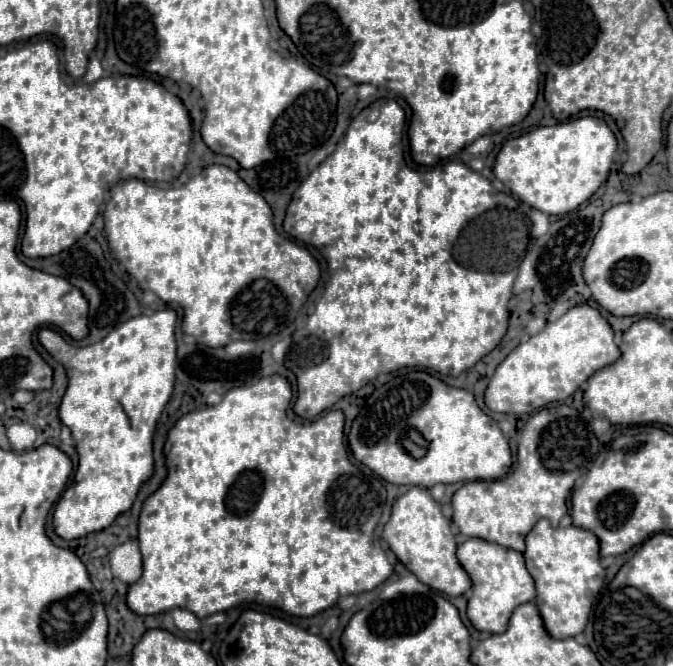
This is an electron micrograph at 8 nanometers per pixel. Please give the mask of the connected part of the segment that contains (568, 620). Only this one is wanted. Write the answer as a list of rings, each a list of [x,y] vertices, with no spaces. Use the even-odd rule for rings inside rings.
[[[539,521],[525,537],[525,565],[535,579],[535,605],[545,623],[547,633],[553,639],[567,639],[579,635],[595,603],[597,593],[603,587],[605,569],[599,563],[599,543],[597,537],[575,525],[551,527],[549,521]]]

